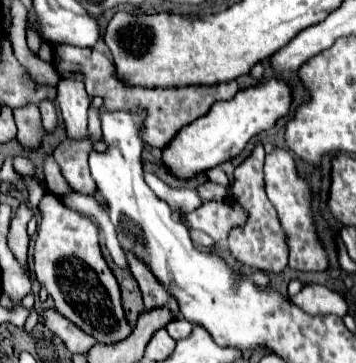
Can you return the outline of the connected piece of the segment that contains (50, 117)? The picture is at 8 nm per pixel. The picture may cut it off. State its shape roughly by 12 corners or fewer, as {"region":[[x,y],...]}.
{"region":[[48,99],[40,103],[42,127],[56,127],[56,109]]}

